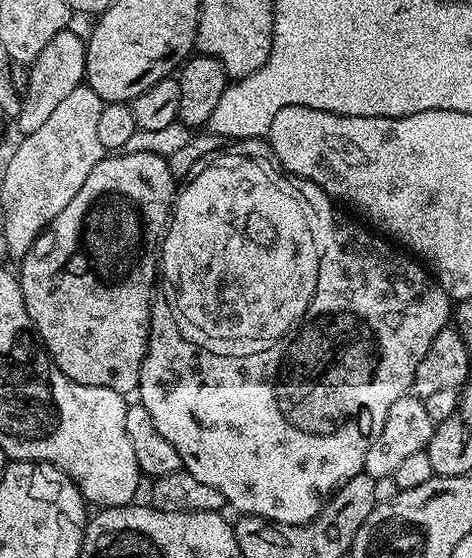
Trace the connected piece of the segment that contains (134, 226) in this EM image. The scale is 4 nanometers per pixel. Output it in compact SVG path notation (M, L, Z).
M125 151L124 153L109 153L105 158L99 161L99 165L95 165L95 169L91 169L91 174L87 176L87 181L83 181L83 185L79 189L79 193L75 193L75 197L71 197L71 201L63 208L63 213L59 213L59 217L55 217L53 222L41 232L41 236L35 240L31 245L31 249L20 260L21 271L19 270L19 278L21 281L21 292L23 293L23 305L27 309L27 313L31 317L33 322L33 330L38 339L41 340L41 344L45 346L49 356L53 359L53 363L62 373L67 376L71 381L75 381L79 385L95 385L96 387L102 387L103 389L115 389L115 393L128 396L131 393L137 391L137 386L141 380L141 366L145 360L145 352L149 349L149 333L151 330L151 324L149 324L149 314L153 311L153 291L155 295L155 288L159 283L159 252L161 250L161 241L165 238L165 232L169 225L169 216L173 213L173 201L177 198L177 189L179 186L178 180L173 180L173 171L169 168L170 160L163 155L156 155L155 153L131 153Z

